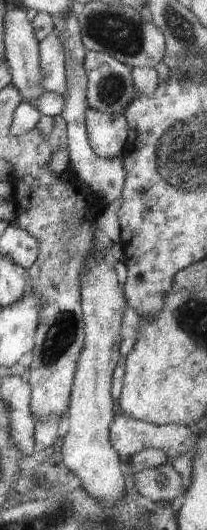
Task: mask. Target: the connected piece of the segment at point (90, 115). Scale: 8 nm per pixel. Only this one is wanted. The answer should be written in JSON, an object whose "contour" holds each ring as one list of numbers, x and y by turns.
{"contour":[[89,105,85,127,89,145,97,156,108,160,121,159,128,134,128,123,123,113,102,112]]}

